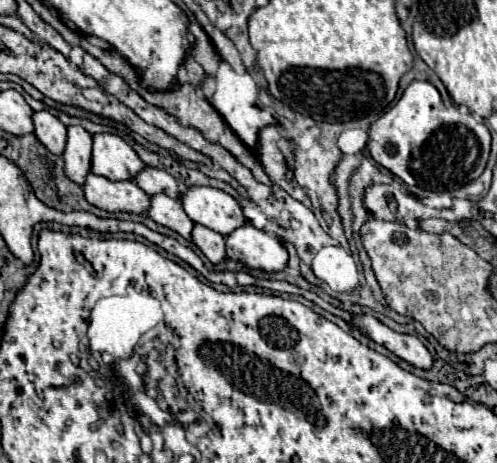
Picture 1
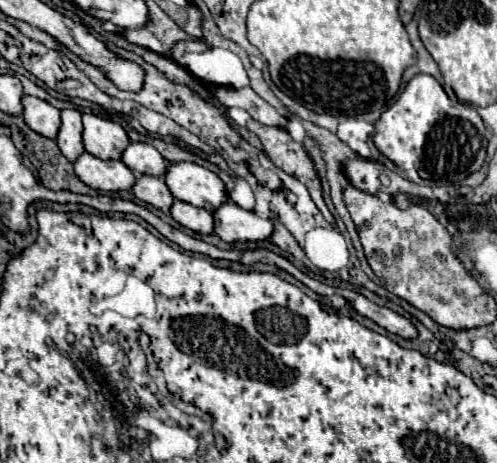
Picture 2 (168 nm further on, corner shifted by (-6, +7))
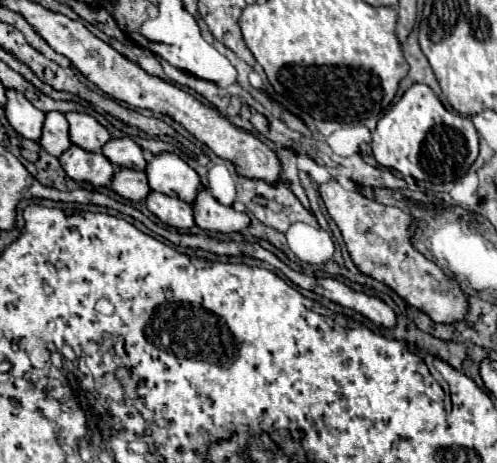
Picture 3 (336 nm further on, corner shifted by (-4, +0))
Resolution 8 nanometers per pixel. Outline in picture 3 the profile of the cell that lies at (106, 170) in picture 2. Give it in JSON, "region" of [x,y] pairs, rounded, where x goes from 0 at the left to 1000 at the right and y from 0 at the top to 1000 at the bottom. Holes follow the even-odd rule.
{"region":[[[143,313],[119,339],[119,348],[131,361],[131,374],[155,395],[219,404],[219,387],[227,387],[227,378],[231,378],[231,361],[227,361],[227,352],[219,352],[219,343],[211,343],[211,335],[167,326],[155,313]]]}

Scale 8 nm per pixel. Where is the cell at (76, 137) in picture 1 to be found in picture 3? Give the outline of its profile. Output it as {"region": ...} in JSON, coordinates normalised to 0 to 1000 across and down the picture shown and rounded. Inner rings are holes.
{"region":[[[119,240],[95,244],[91,270],[87,270],[87,292],[82,292],[78,309],[107,339],[123,339],[123,330],[131,330],[147,313],[139,300],[139,266],[127,244],[119,244]]]}

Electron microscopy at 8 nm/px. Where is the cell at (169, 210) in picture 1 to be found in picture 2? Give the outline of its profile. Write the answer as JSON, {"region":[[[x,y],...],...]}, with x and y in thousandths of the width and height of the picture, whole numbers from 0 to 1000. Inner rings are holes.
{"region":[[[288,376],[288,380],[280,380],[280,384],[272,389],[264,415],[268,415],[280,432],[288,432],[288,436],[312,445],[312,449],[320,449],[320,454],[332,458],[332,462],[340,462],[336,449],[344,449],[344,432],[352,432],[352,428],[344,423],[344,415],[336,415],[336,397],[328,397],[328,384],[296,380],[296,376]]]}

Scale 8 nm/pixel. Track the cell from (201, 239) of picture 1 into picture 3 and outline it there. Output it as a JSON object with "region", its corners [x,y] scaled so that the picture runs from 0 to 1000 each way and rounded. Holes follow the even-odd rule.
{"region":[[[304,413],[292,443],[312,469],[320,469],[328,482],[336,482],[336,486],[344,486],[352,495],[384,495],[384,490],[392,490],[392,482],[388,482],[388,447],[380,438],[364,434],[364,430]]]}

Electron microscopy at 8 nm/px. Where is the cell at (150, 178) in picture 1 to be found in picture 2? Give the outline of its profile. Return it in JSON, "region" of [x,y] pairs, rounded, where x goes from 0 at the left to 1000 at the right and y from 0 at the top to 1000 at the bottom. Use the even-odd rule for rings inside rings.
{"region":[[[260,307],[260,315],[247,324],[243,346],[272,371],[272,376],[304,376],[324,380],[336,367],[336,350],[328,337],[292,307]]]}

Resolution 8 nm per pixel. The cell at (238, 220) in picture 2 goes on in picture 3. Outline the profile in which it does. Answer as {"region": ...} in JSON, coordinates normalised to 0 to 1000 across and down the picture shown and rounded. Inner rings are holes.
{"region":[[[412,408],[400,413],[388,456],[392,456],[396,490],[412,499],[481,503],[505,486],[505,473],[497,460],[481,460],[469,447],[453,447],[437,438],[437,430],[429,430],[429,421],[421,421]]]}

